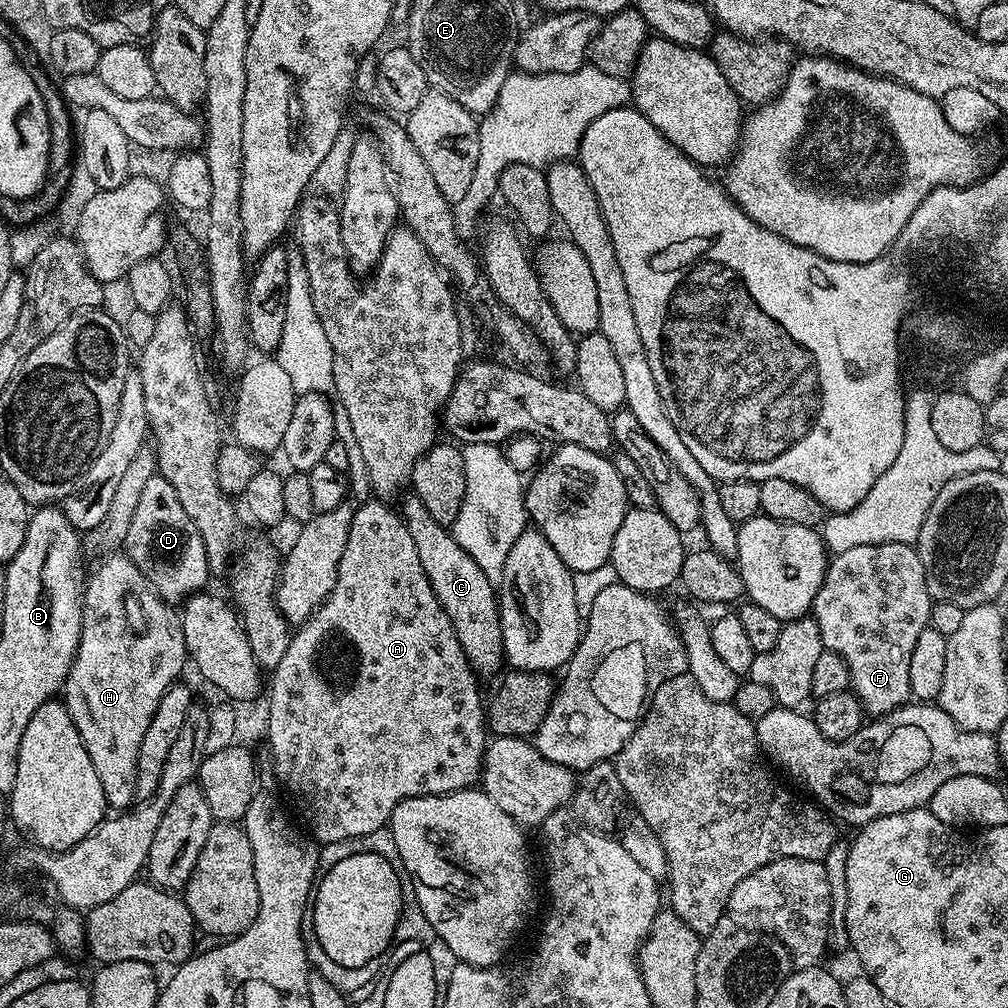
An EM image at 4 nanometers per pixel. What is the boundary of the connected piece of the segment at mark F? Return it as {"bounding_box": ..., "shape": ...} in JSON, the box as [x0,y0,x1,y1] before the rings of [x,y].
{"bounding_box":[811,542,933,717],"shape":[[[898,542],[863,544],[862,546],[854,546],[854,550],[837,552],[829,559],[824,581],[818,590],[816,601],[812,603],[811,615],[814,617],[818,630],[822,634],[825,649],[838,654],[838,658],[842,658],[842,662],[846,662],[848,673],[850,674],[850,690],[856,695],[858,702],[863,706],[865,713],[869,717],[882,717],[887,712],[892,712],[896,708],[901,708],[902,705],[909,703],[912,696],[912,691],[910,690],[910,653],[914,651],[914,642],[918,642],[918,634],[922,634],[922,630],[929,627],[928,619],[932,613],[933,603],[932,595],[926,590],[926,570],[922,566],[922,558],[911,544],[899,544]]]}

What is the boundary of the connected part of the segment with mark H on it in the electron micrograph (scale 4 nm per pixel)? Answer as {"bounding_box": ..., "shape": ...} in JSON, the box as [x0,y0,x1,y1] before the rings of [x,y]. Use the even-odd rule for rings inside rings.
{"bounding_box":[62,556,190,810],"shape":[[[105,556],[108,557],[104,565],[86,580],[82,592],[82,634],[68,677],[64,679],[62,703],[72,715],[74,726],[86,746],[86,754],[90,754],[90,762],[94,762],[94,770],[98,770],[98,782],[102,782],[102,794],[109,809],[124,810],[134,800],[138,746],[142,746],[142,738],[146,738],[146,729],[150,727],[150,718],[154,718],[154,710],[158,710],[158,702],[162,702],[162,694],[166,694],[168,687],[177,683],[185,671],[180,656],[188,660],[190,653],[184,641],[181,613],[177,609],[175,612],[172,609],[175,607],[157,596],[155,591],[148,592],[148,588],[144,588],[144,580],[140,580],[143,574],[129,556]],[[128,608],[140,608],[140,620],[135,620]]]}

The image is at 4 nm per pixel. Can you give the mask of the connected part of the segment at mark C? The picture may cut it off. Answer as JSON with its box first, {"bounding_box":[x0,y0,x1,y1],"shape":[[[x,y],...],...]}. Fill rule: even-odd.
{"bounding_box":[398,494,505,673],"shape":[[[408,494],[408,497],[398,504],[398,511],[404,518],[406,530],[410,530],[410,538],[414,538],[422,570],[426,570],[426,578],[438,602],[446,610],[454,626],[454,634],[458,634],[458,642],[462,642],[466,658],[477,673],[498,671],[505,659],[500,605],[493,581],[488,580],[486,574],[482,574],[478,562],[474,562],[474,558],[470,558],[470,554],[466,554],[466,550],[458,546],[451,531],[445,525],[434,522],[430,510],[422,506],[415,494]]]}

